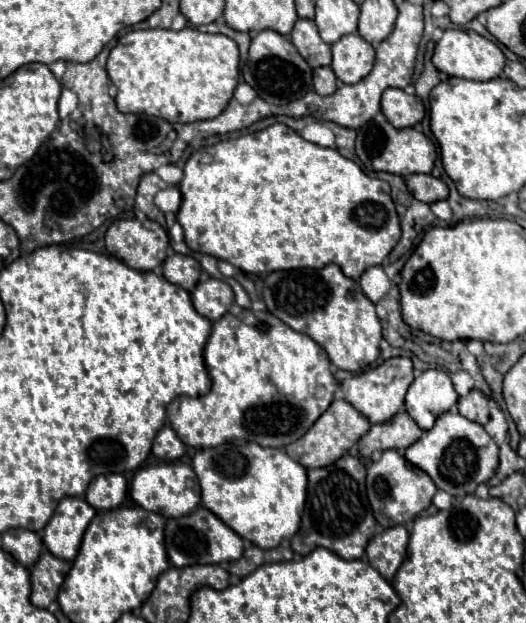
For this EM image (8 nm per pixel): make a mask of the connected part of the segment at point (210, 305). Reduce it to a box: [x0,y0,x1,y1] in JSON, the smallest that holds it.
[192,277,234,321]

